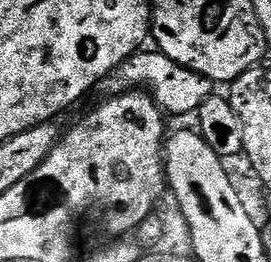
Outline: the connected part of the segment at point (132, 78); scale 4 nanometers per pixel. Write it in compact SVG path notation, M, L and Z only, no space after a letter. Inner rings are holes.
M139 51L129 57L123 65L119 65L112 74L115 90L126 91L133 87L138 91L145 91L153 97L163 114L171 118L182 117L185 113L197 114L198 109L209 97L215 96L215 82L208 80L204 75L168 59L163 53ZM171 113L171 114L170 114Z

